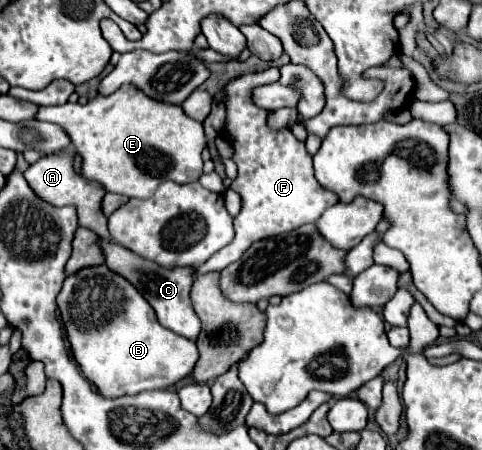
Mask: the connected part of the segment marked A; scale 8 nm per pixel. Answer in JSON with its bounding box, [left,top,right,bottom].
[25,147,113,241]

